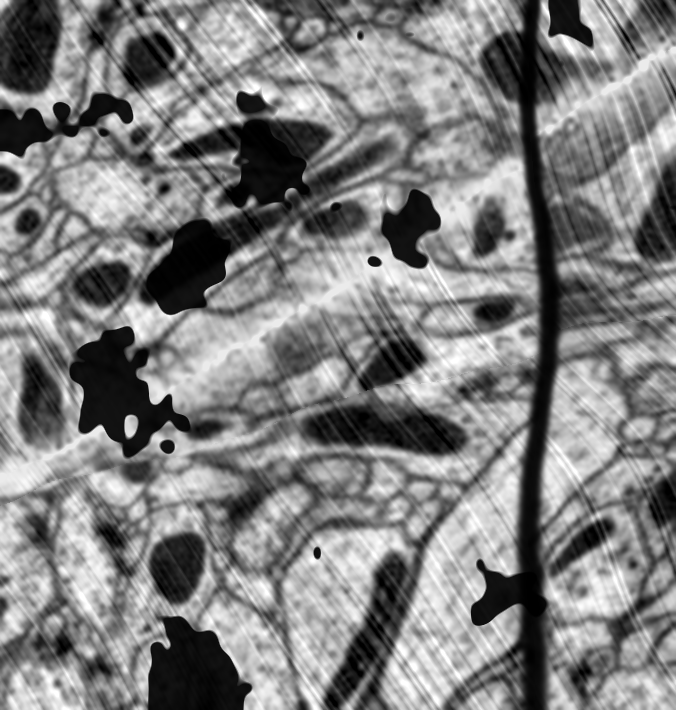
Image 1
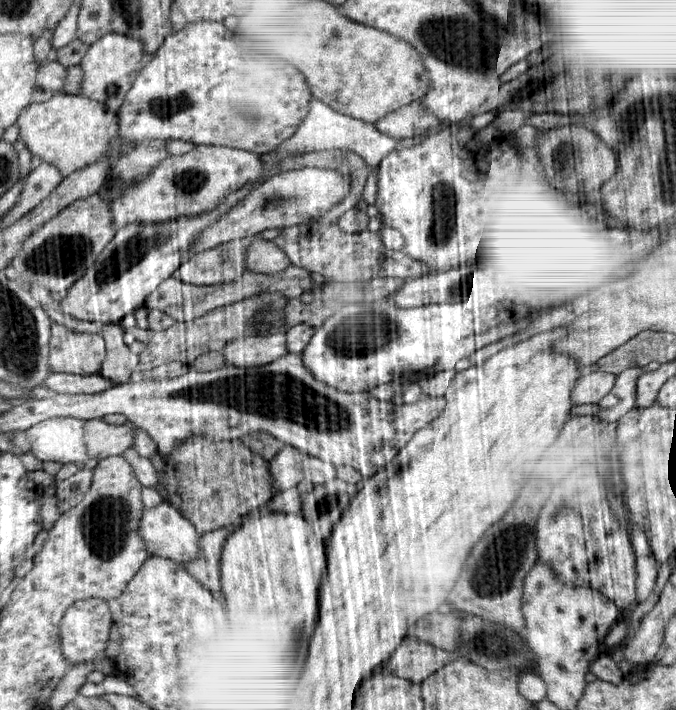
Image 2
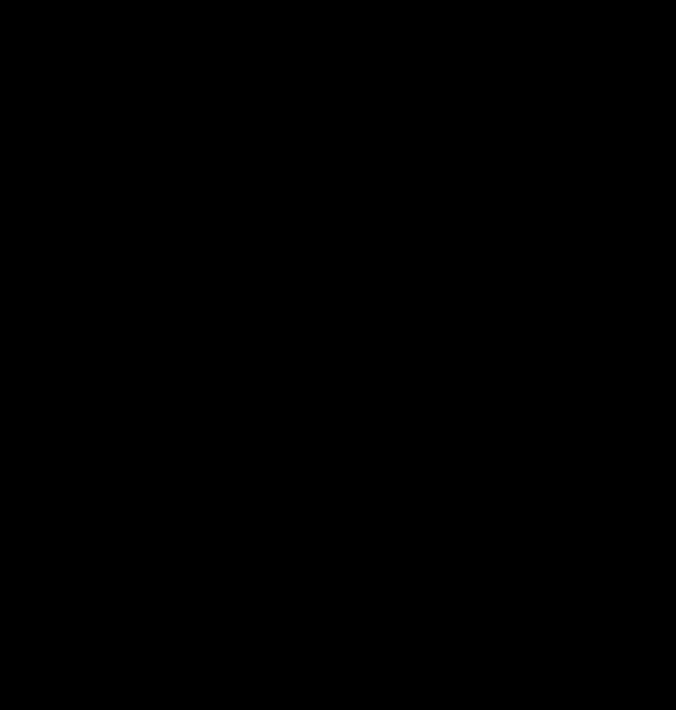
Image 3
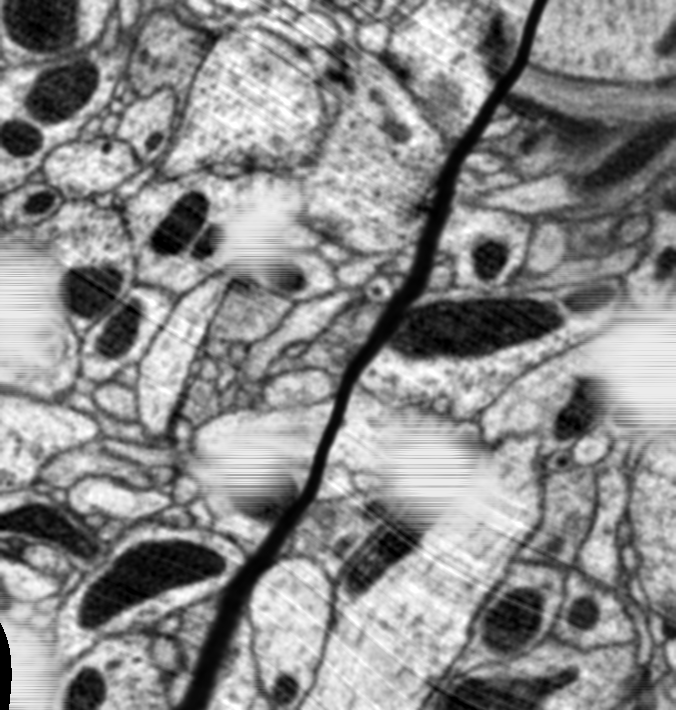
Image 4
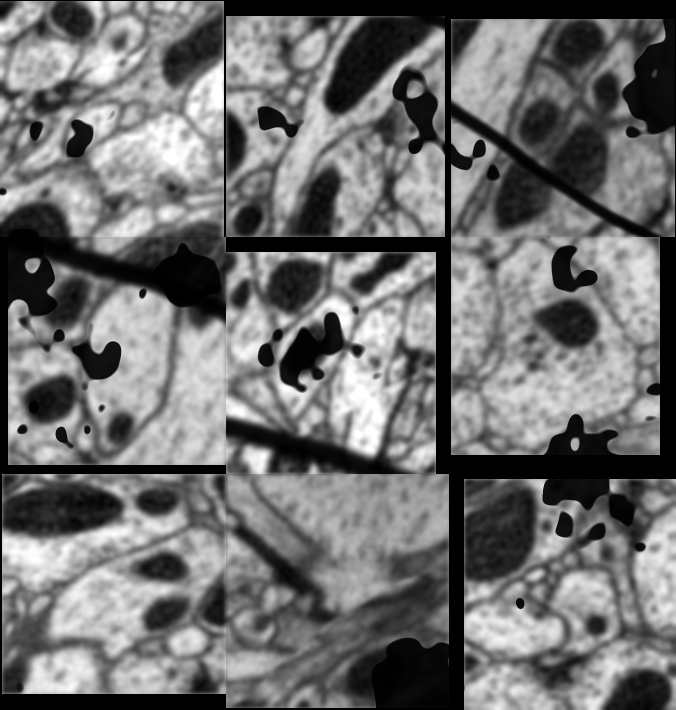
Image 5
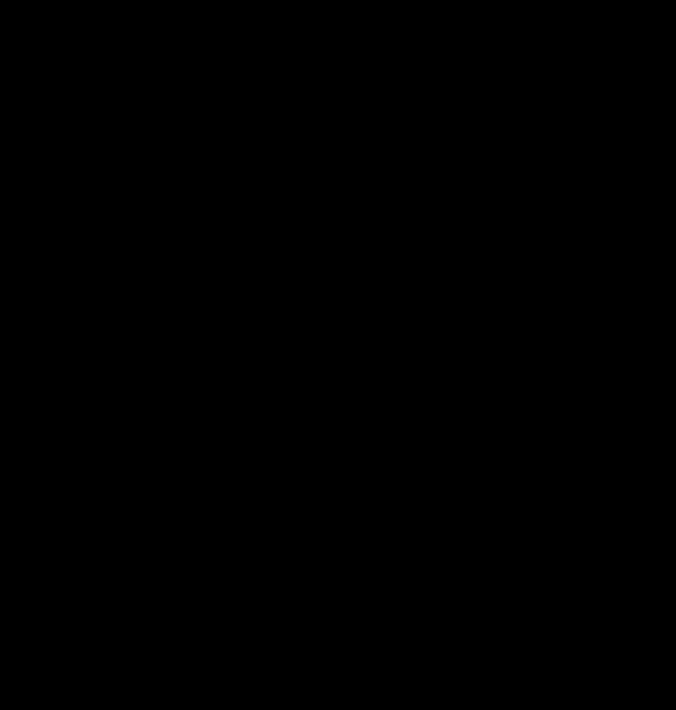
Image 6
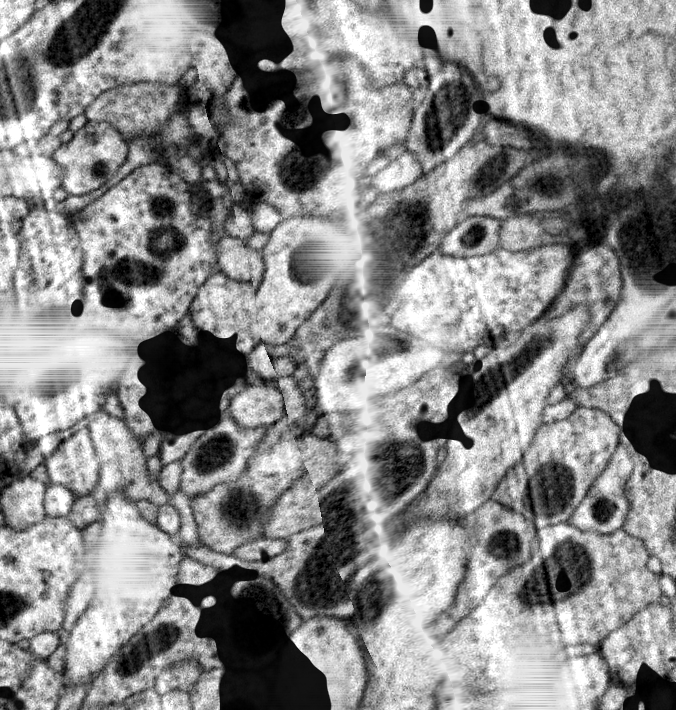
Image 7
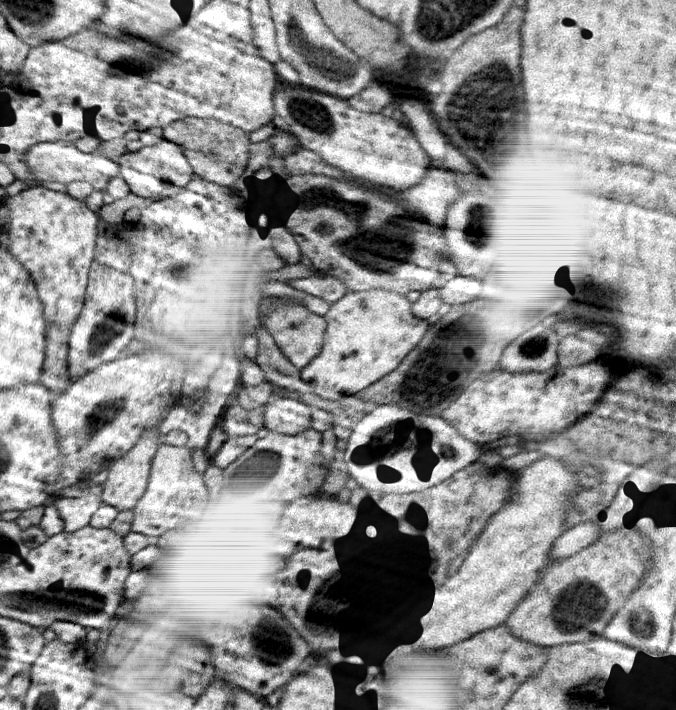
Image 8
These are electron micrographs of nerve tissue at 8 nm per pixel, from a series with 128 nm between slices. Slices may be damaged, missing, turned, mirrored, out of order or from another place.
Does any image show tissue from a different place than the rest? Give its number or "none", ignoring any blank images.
none

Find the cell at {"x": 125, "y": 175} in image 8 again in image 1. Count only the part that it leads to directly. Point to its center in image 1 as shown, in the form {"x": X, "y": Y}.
{"x": 230, "y": 33}

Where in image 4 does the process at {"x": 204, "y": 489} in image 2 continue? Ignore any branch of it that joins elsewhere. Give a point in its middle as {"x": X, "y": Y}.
{"x": 268, "y": 507}

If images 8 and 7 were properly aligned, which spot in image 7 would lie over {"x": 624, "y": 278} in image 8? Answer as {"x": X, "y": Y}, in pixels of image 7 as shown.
{"x": 565, "y": 166}

